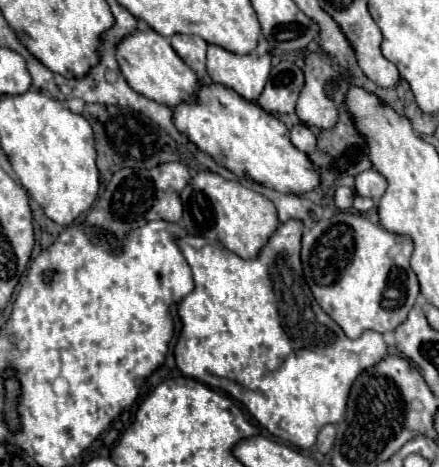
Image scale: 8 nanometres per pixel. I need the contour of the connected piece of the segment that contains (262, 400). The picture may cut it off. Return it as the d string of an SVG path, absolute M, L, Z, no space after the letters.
M297 219L281 223L257 259L241 259L221 243L215 241L213 245L205 237L187 235L179 239L179 247L193 269L195 289L179 303L183 329L175 347L175 361L187 377L241 401L263 429L305 451L315 443L323 425L337 425L345 419L353 379L373 367L373 363L385 359L387 345L377 331L365 331L359 339L349 339L319 307L303 279L299 259L301 229L303 223Z

